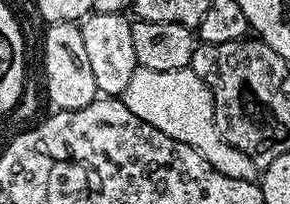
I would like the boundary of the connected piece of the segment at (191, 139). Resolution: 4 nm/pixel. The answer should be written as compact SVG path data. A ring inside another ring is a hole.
M136 67L133 78L129 78L129 86L123 91L121 97L123 104L141 118L141 122L149 122L149 126L157 126L161 134L169 134L169 138L177 138L177 142L185 142L205 162L209 162L221 174L238 180L254 181L257 176L255 163L241 150L229 146L221 138L221 134L215 125L215 99L211 96L211 90L207 83L189 68L181 70L145 70Z

